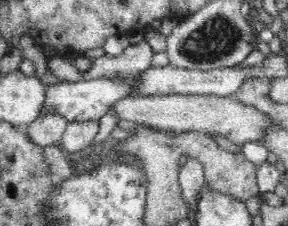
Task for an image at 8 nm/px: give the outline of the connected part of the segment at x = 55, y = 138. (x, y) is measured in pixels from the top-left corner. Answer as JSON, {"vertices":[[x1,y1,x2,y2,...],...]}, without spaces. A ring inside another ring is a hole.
{"vertices":[[46,112,24,129,34,144,59,145,68,122,56,112]]}

